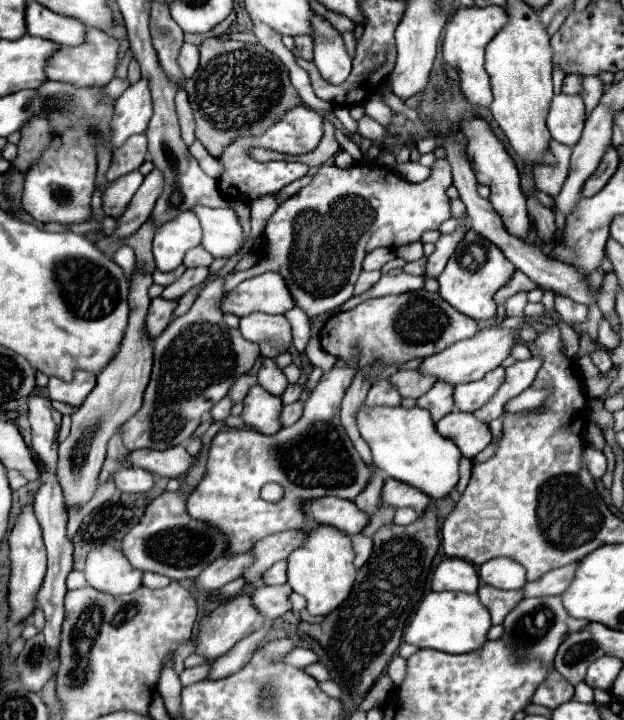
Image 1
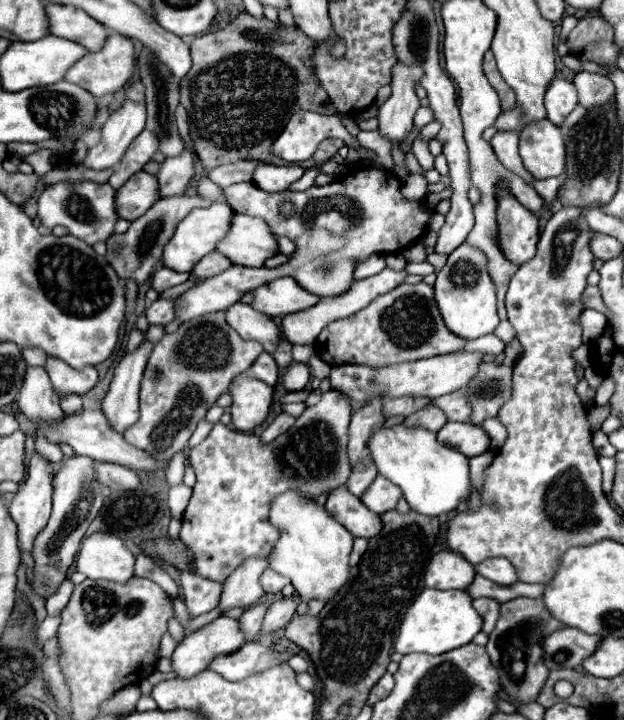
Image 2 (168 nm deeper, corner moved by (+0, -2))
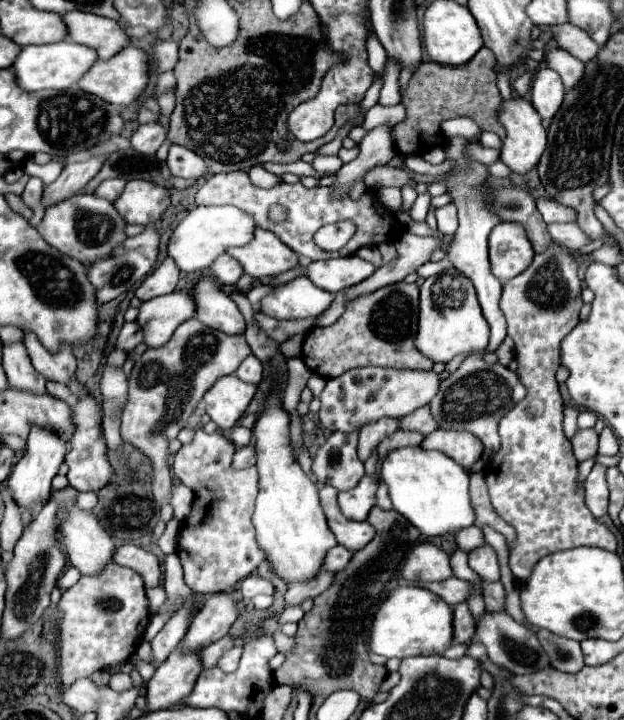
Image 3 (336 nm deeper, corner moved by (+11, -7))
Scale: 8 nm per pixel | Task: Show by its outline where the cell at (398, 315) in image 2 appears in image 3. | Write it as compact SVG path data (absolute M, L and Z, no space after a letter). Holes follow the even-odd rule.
M397 282L349 302L343 316L325 328L313 328L303 342L303 362L323 378L337 378L359 366L381 366L397 370L429 370L433 362L421 358L413 346L417 332L419 286Z

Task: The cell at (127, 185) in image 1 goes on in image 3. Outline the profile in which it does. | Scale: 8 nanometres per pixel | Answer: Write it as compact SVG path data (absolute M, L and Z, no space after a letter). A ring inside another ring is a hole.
M147 180L127 182L123 194L115 200L117 212L129 224L153 224L169 208L169 190Z

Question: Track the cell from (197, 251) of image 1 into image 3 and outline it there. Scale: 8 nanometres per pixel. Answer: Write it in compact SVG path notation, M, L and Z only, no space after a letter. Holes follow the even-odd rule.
M223 254L221 258L217 258L217 262L209 268L209 272L227 286L233 286L241 276L243 276L243 266L229 254Z

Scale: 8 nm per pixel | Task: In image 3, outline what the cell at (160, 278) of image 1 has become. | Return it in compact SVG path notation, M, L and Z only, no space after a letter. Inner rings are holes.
M167 256L163 260L163 264L143 280L143 284L135 290L135 296L145 302L155 296L171 294L177 286L177 280L179 280L179 268L177 268L175 260Z

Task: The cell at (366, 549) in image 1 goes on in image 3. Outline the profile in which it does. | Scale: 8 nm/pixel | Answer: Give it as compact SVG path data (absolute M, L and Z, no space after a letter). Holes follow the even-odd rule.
M335 546L335 548L331 548L327 552L321 568L329 570L329 572L339 572L339 570L343 570L347 566L347 562L351 560L351 556L353 556L353 552L345 550L343 546Z

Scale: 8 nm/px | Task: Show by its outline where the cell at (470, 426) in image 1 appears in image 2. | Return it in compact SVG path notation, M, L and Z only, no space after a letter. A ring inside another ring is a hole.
M446 423L438 431L438 441L462 451L466 457L476 457L490 449L488 433L474 423Z

